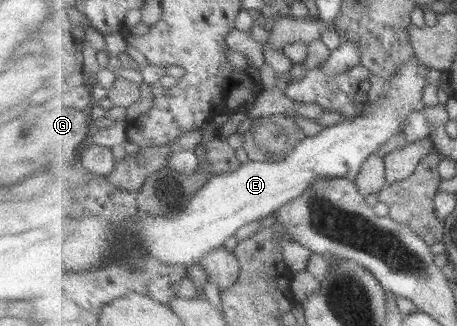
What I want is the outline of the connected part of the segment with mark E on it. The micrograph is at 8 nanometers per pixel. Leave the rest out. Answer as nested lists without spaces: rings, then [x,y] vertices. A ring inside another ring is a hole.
[[[418,56],[413,61],[405,64],[398,72],[396,78],[392,78],[386,84],[386,99],[372,106],[372,114],[364,118],[356,117],[354,121],[346,120],[335,127],[326,128],[314,137],[304,140],[294,152],[290,152],[281,162],[257,162],[250,160],[248,163],[232,173],[225,173],[212,177],[204,188],[200,189],[194,198],[188,203],[186,209],[180,213],[166,215],[146,214],[140,211],[138,220],[134,222],[134,230],[138,232],[138,242],[142,244],[144,251],[150,252],[154,258],[164,260],[164,264],[186,266],[199,264],[202,258],[210,253],[225,247],[230,238],[236,236],[236,232],[252,222],[263,220],[270,214],[277,213],[284,205],[300,198],[309,188],[317,185],[321,180],[333,180],[334,178],[348,178],[357,182],[365,161],[374,154],[380,154],[381,147],[385,146],[397,134],[404,134],[406,120],[414,112],[422,112],[426,108],[422,95],[429,83],[426,74],[430,66],[426,62],[420,62]]]

